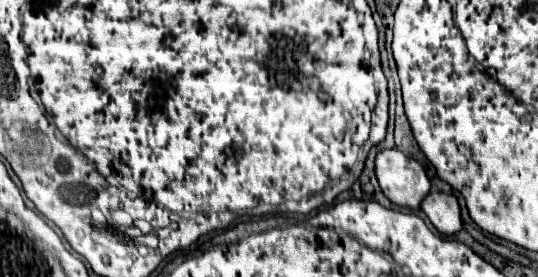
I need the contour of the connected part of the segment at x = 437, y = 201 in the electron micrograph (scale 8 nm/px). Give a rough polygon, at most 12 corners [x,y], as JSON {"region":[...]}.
{"region":[[433,190],[421,210],[445,236],[461,230],[459,200]]}

